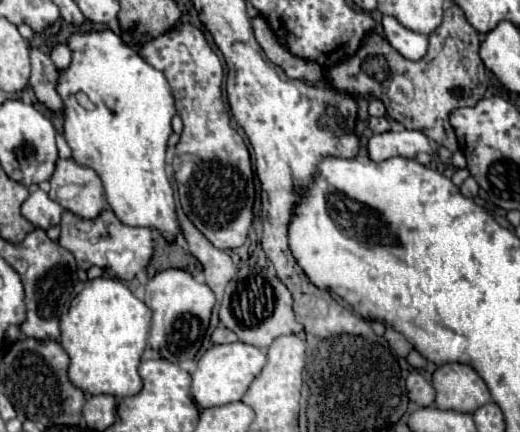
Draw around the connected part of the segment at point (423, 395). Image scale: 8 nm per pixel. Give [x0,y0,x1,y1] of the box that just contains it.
[407,371,435,407]

